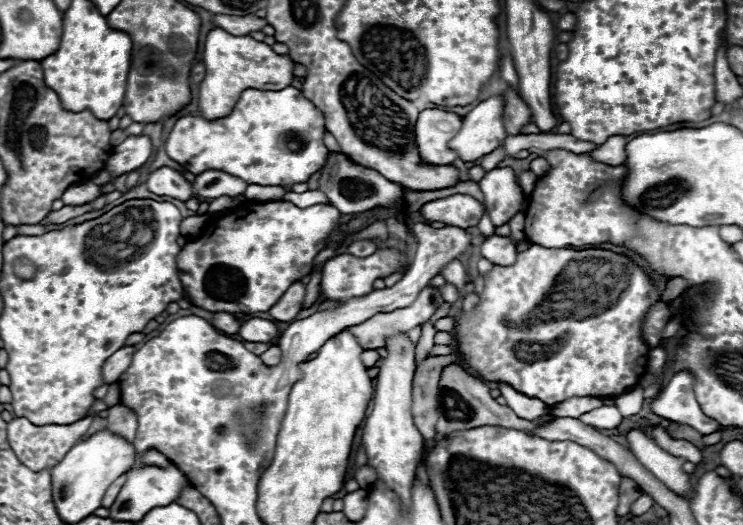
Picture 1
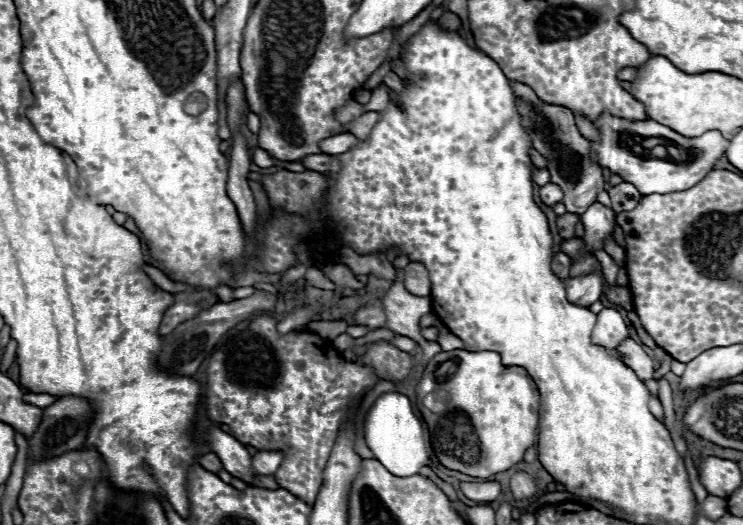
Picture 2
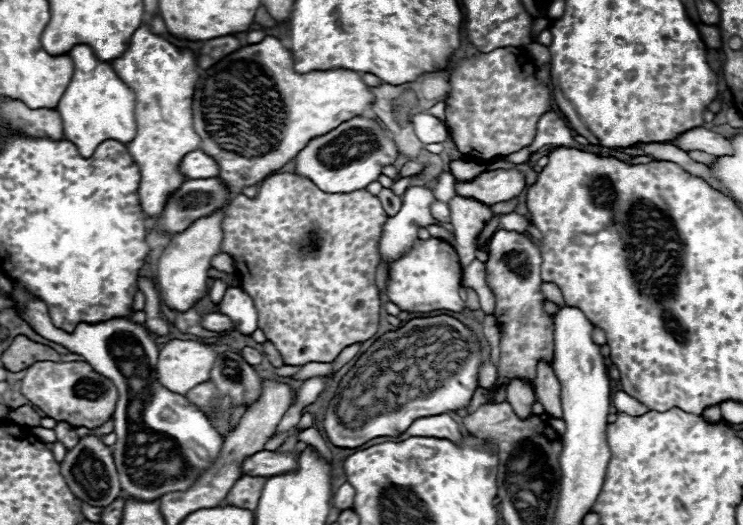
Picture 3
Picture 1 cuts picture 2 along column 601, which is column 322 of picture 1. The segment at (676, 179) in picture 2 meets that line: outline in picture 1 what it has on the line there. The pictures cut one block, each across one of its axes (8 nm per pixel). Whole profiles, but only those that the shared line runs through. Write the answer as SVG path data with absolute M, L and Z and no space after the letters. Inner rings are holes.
M248 88L224 118L206 120L192 114L178 118L166 140L166 154L192 174L222 170L246 184L292 186L306 182L326 164L328 148L322 142L324 130L324 116L298 88Z

